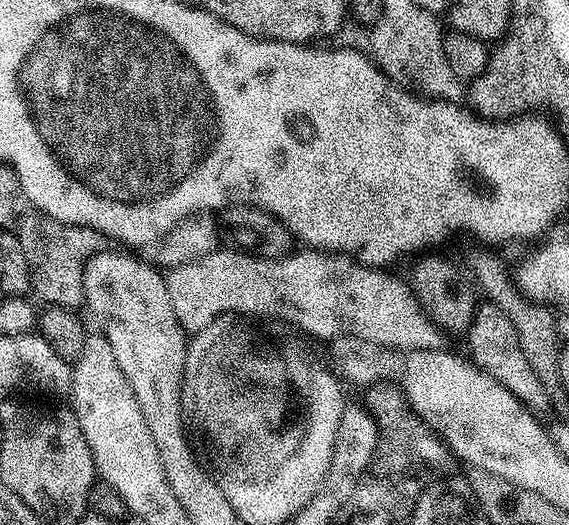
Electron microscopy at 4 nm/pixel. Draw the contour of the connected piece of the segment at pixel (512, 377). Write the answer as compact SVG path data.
M492 304L478 305L475 316L471 320L467 341L469 341L469 350L473 353L472 361L480 370L488 372L496 382L502 382L521 401L526 410L537 416L550 413L549 394L535 376L534 370L527 364L526 357L519 348L519 339L515 336L515 329L499 308Z

